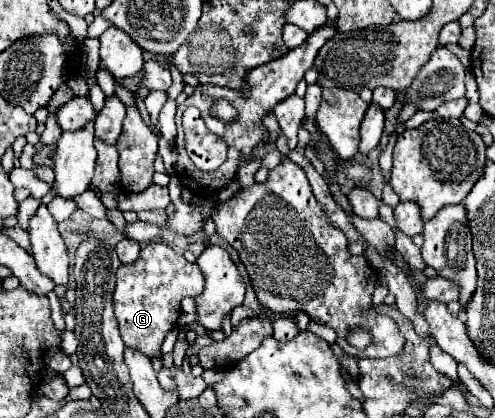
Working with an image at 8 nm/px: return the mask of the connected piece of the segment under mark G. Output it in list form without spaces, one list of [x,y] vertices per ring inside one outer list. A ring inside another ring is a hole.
[[[151,242],[141,248],[137,262],[119,266],[117,286],[113,292],[113,310],[125,346],[145,354],[147,358],[159,358],[163,338],[171,328],[175,328],[181,314],[181,300],[185,296],[201,294],[203,284],[199,266],[187,262],[167,244]]]

